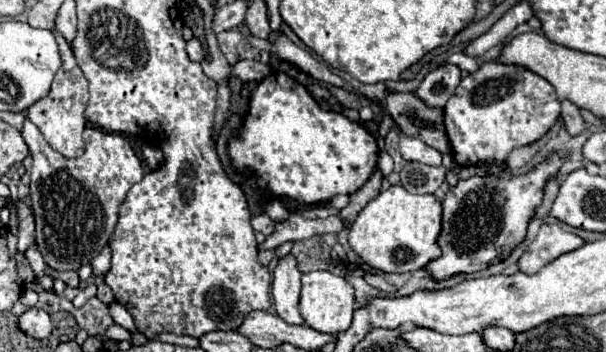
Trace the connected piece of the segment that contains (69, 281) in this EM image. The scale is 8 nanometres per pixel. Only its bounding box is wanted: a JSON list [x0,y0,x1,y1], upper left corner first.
[45,267,79,289]

